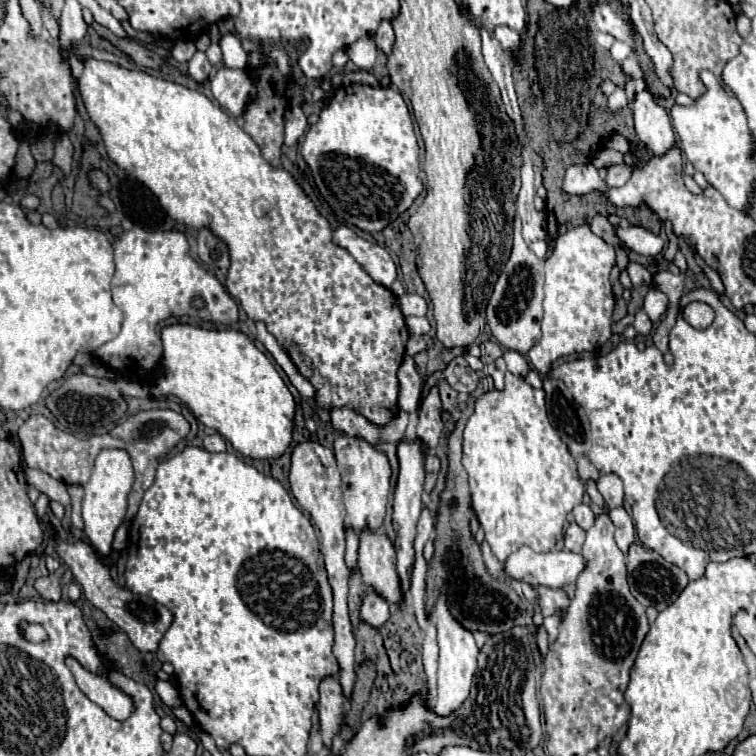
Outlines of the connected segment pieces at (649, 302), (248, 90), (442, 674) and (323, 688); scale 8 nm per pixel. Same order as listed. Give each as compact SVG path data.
M650 289L644 297L644 311L652 319L652 323L660 321L666 309L668 309L668 297L660 289Z
M222 67L210 81L214 99L234 117L242 117L242 111L250 97L256 95L250 75L244 69Z
M442 595L436 603L436 629L438 629L438 645L440 645L440 665L438 665L438 701L434 713L440 717L452 715L466 697L470 695L470 685L476 673L476 657L478 657L478 647L474 643L474 637L470 631L466 631L448 611L446 607L446 597Z
M324 677L320 683L320 701L318 701L318 711L320 711L320 729L324 743L330 747L334 735L338 733L338 727L344 717L344 707L346 699L342 697L342 687L338 679L334 677Z

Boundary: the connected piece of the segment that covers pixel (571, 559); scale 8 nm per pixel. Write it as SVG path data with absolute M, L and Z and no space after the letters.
M564 536L556 543L550 553L536 553L530 547L520 547L506 559L506 573L530 585L544 585L552 589L576 583L578 575L586 569L586 561L580 553L572 553L565 547Z

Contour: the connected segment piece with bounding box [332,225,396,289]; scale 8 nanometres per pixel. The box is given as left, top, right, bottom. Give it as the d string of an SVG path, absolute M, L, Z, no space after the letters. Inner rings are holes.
M338 227L332 233L332 239L338 247L344 247L360 265L362 269L378 283L384 285L386 289L390 289L390 285L396 279L396 265L392 261L392 257L388 255L386 249L382 249L376 243L370 243L362 237L358 237L352 229L348 227Z

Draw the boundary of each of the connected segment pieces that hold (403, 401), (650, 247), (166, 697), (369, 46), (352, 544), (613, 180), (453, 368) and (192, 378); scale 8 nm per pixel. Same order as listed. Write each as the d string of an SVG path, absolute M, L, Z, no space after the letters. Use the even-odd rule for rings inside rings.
M410 355L404 357L400 369L398 369L398 409L412 413L418 407L422 393L422 379L414 365L414 359Z
M634 225L630 229L616 227L616 233L618 233L620 241L626 247L630 247L632 251L636 251L640 255L652 255L652 257L656 257L662 251L662 247L664 247L664 241L658 235L642 229L642 227L634 227Z
M156 681L156 691L158 691L160 699L162 699L170 709L182 707L180 693L178 693L178 691L176 691L176 687L172 687L168 681Z
M362 37L362 39L358 39L356 43L352 43L352 45L348 47L350 61L352 61L356 67L366 69L366 71L372 69L374 61L376 61L376 51L378 51L378 49L376 49L376 43L374 43L372 37Z
M348 527L348 531L346 531L346 563L350 569L356 565L356 559L358 559L358 535L352 527Z
M622 163L622 165L614 165L608 169L606 183L608 185L624 185L630 177L632 177L632 167L628 163Z
M456 357L444 371L446 381L450 383L452 389L462 391L462 393L472 393L478 385L478 373L468 365L464 357Z
M170 325L162 331L162 341L162 363L166 367L166 377L150 385L152 395L176 395L192 409L194 417L202 425L218 431L218 435L222 435L238 453L242 453L248 459L278 459L286 453L286 449L292 443L294 431L294 397L282 381L280 373L274 369L272 361L262 351L258 351L256 345L244 333L236 329L208 331L192 325Z

